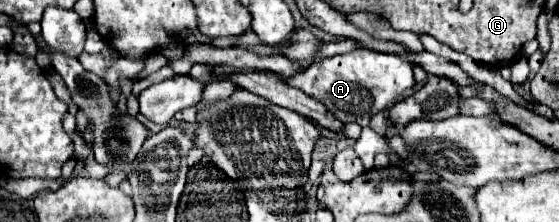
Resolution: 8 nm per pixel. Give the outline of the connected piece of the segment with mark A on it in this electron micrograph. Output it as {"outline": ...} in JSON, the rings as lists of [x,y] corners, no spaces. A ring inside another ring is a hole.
{"outline":[[[357,48],[347,54],[325,58],[323,62],[311,64],[307,70],[289,78],[275,74],[271,70],[261,70],[261,72],[265,76],[277,76],[287,86],[299,88],[307,96],[319,100],[341,122],[357,122],[359,126],[367,126],[373,114],[387,110],[399,94],[413,88],[415,84],[413,66],[403,56],[383,54],[369,48]]]}

